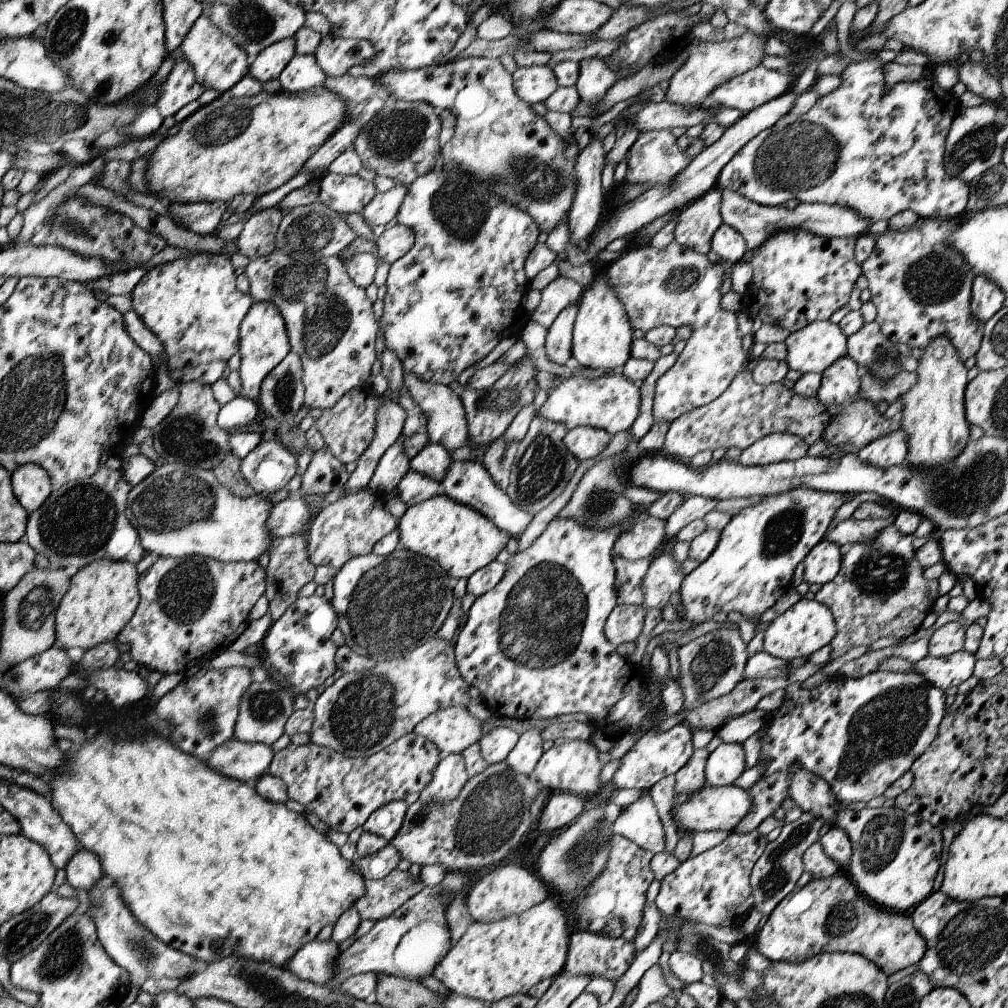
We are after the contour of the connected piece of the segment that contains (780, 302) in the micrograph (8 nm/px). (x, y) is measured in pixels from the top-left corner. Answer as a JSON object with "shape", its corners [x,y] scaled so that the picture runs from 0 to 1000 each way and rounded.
{"shape":[[[792,227],[768,231],[756,245],[749,248],[743,258],[748,276],[746,284],[738,292],[738,306],[746,315],[753,315],[758,322],[776,324],[784,330],[793,328],[805,319],[821,318],[827,310],[841,300],[845,285],[855,272],[854,264],[847,258],[847,244],[851,235],[817,236]]]}

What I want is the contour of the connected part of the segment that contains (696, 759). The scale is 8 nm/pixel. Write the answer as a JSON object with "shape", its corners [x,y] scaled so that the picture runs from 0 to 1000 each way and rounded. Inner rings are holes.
{"shape":[[[689,743],[686,753],[670,768],[671,789],[687,789],[700,779],[699,758],[703,751],[702,744]]]}

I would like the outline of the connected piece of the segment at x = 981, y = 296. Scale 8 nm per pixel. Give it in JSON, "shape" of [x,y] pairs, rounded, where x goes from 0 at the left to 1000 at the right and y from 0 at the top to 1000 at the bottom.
{"shape":[[[968,273],[963,292],[963,309],[968,316],[980,319],[996,304],[997,290],[979,274]]]}

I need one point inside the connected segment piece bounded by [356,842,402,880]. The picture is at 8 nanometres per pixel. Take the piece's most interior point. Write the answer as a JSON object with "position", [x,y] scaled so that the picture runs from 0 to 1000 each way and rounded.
{"position":[377,857]}

